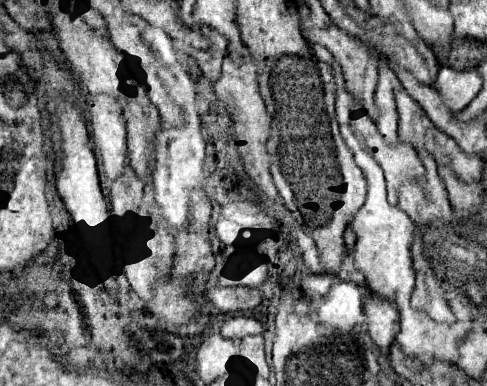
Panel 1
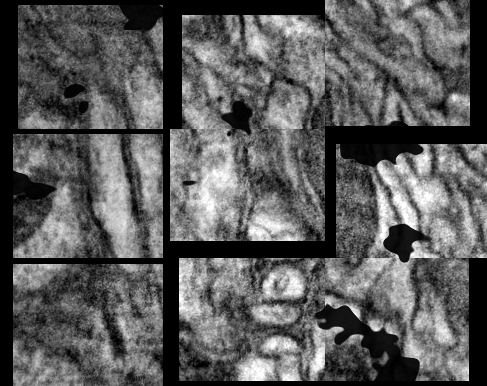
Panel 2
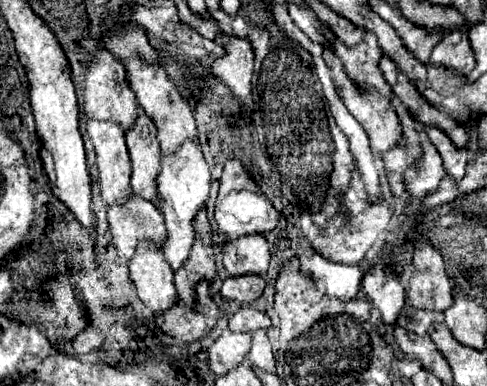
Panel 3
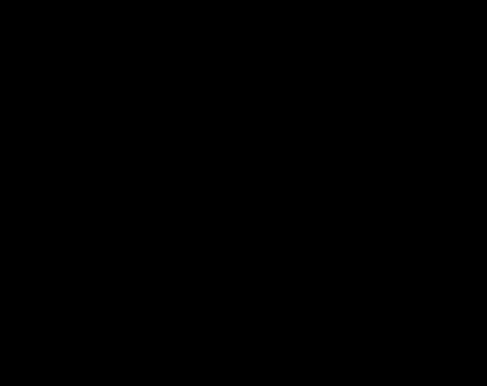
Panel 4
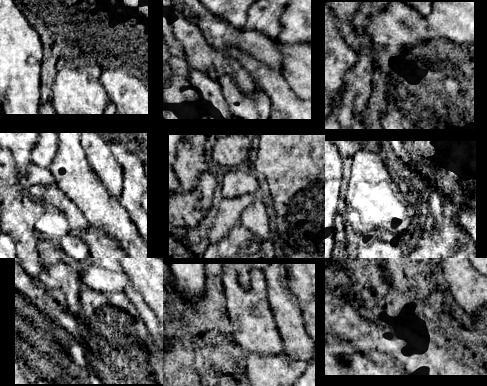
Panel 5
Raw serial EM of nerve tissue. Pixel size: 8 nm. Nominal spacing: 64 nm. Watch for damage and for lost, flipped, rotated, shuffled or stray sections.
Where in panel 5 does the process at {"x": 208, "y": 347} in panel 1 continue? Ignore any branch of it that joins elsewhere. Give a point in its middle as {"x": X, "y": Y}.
{"x": 229, "y": 217}

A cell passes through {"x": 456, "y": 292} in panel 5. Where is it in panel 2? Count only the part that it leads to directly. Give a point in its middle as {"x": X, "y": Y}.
{"x": 187, "y": 281}

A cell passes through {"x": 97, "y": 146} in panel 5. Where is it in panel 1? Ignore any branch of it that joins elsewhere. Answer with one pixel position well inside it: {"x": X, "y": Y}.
{"x": 475, "y": 353}

